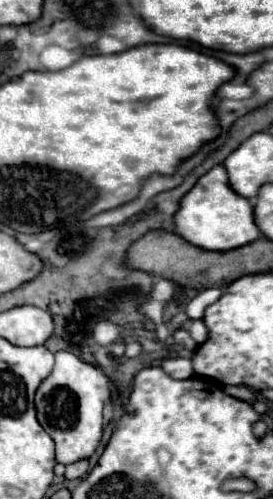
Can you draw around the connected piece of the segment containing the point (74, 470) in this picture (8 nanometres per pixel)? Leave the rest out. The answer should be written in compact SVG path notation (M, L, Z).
M79 461L79 463L71 463L67 465L67 471L65 471L65 479L81 479L85 477L89 471L89 461Z

